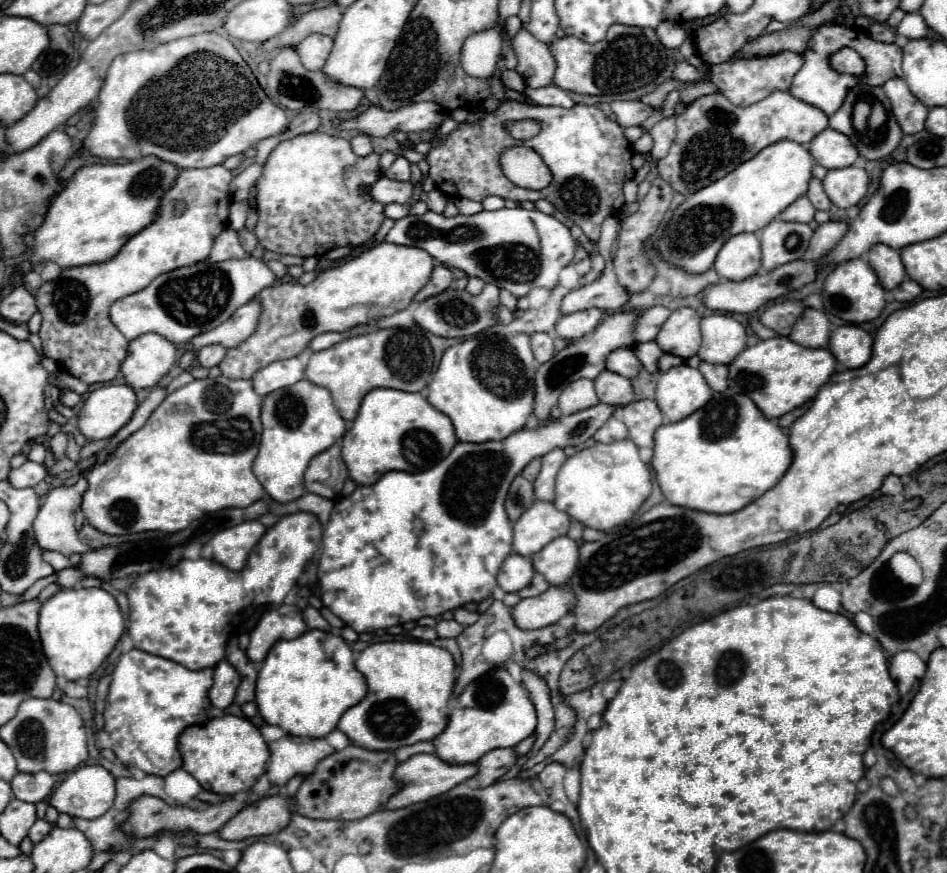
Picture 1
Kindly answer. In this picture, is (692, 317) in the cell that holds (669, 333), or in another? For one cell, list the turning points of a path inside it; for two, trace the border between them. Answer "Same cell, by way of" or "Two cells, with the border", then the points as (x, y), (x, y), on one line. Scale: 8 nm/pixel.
Same cell, by way of (678, 336)

